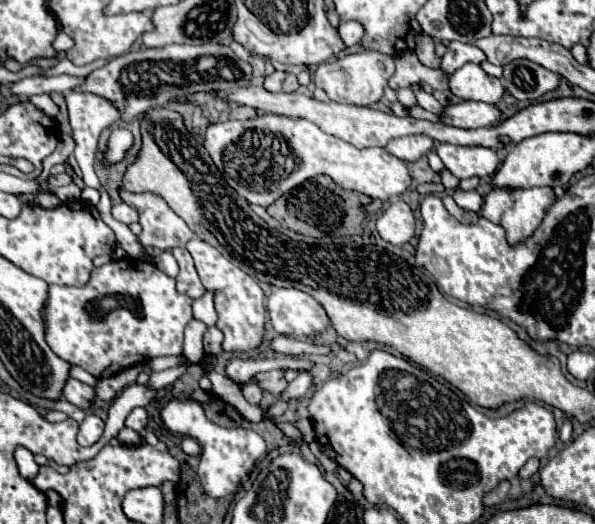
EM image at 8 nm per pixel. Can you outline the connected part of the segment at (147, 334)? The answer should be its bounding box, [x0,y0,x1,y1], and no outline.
[42,258,192,378]

